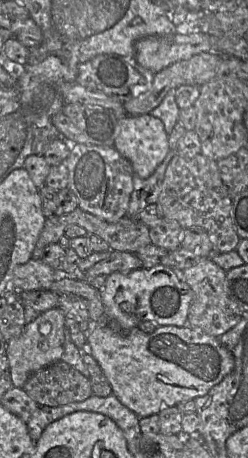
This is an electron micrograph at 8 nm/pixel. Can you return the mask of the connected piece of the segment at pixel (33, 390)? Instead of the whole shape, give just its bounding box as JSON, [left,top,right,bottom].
[23,361,93,407]

